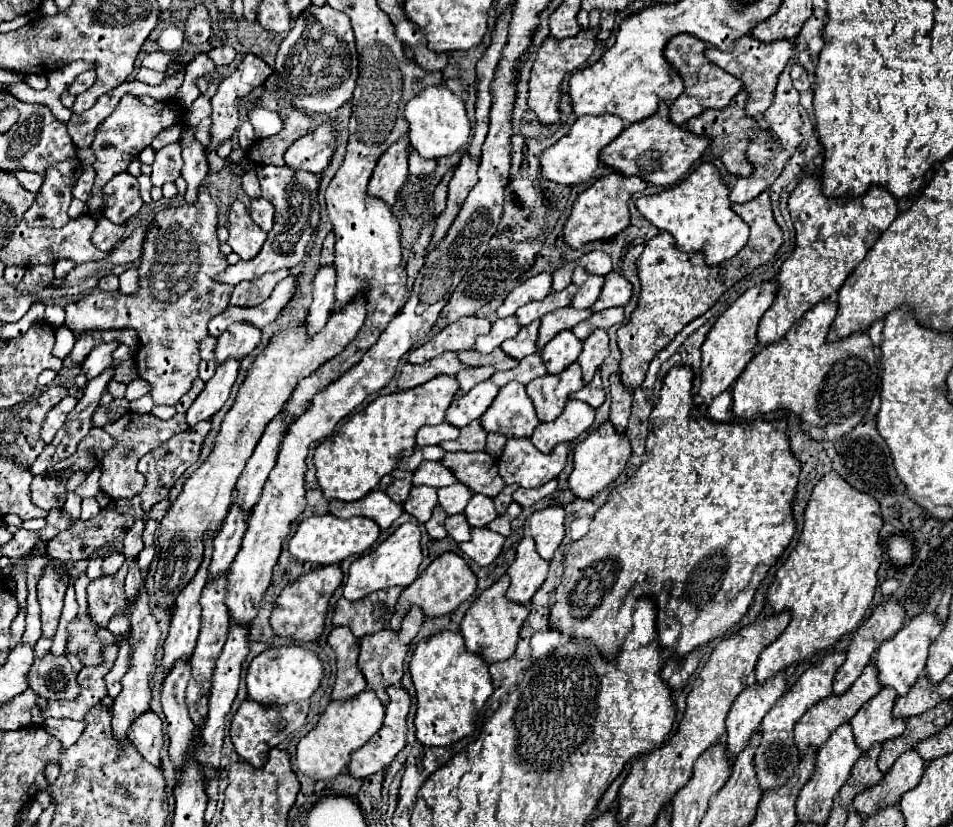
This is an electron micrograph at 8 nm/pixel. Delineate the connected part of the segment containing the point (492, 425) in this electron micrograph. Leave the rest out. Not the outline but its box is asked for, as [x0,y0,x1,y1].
[481,382,539,438]

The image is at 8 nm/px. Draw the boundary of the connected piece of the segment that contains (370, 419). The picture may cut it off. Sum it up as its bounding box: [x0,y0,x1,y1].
[315,376,459,500]

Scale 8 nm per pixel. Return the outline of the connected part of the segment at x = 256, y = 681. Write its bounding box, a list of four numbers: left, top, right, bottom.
[247,646,323,706]

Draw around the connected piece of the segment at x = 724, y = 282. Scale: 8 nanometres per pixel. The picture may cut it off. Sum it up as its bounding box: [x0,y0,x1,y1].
[617,192,783,388]

